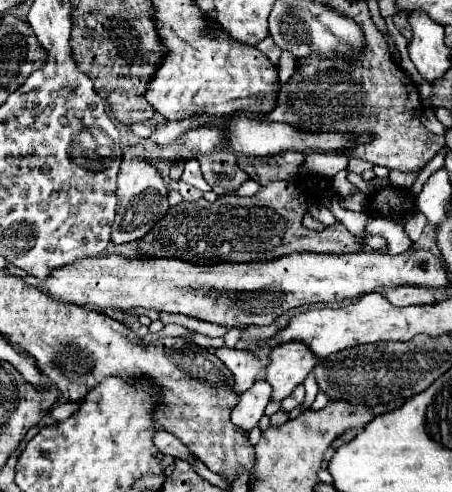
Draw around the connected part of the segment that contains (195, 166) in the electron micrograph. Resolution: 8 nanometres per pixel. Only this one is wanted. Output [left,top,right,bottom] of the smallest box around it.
[182,161,210,191]

